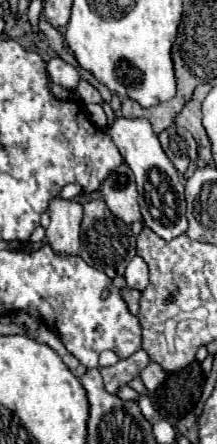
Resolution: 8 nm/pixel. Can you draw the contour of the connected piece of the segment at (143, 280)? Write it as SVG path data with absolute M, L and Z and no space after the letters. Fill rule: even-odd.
M139 255L129 261L127 271L125 271L125 279L127 279L129 289L137 289L137 291L147 289L147 285L149 285L149 267Z

